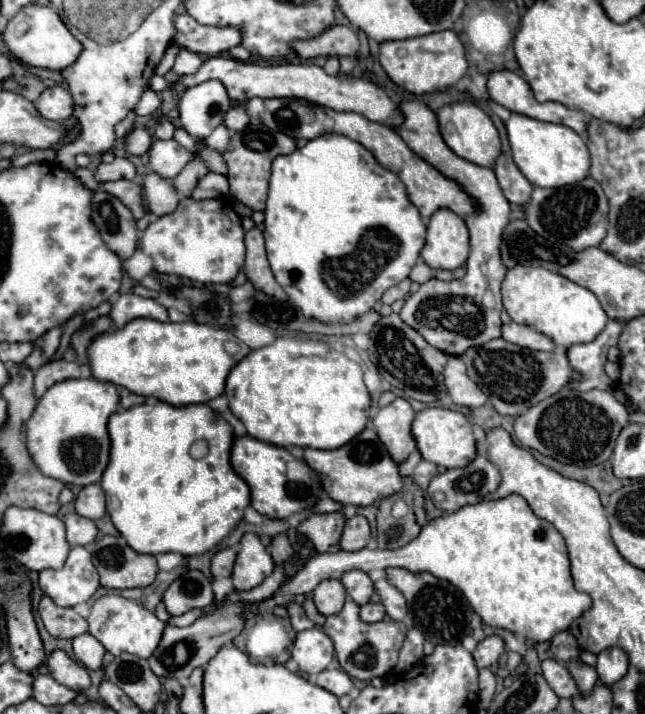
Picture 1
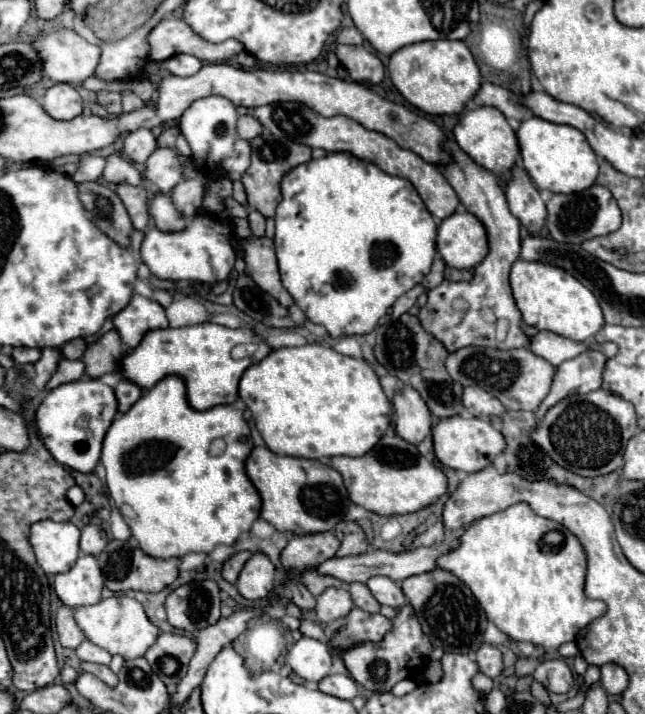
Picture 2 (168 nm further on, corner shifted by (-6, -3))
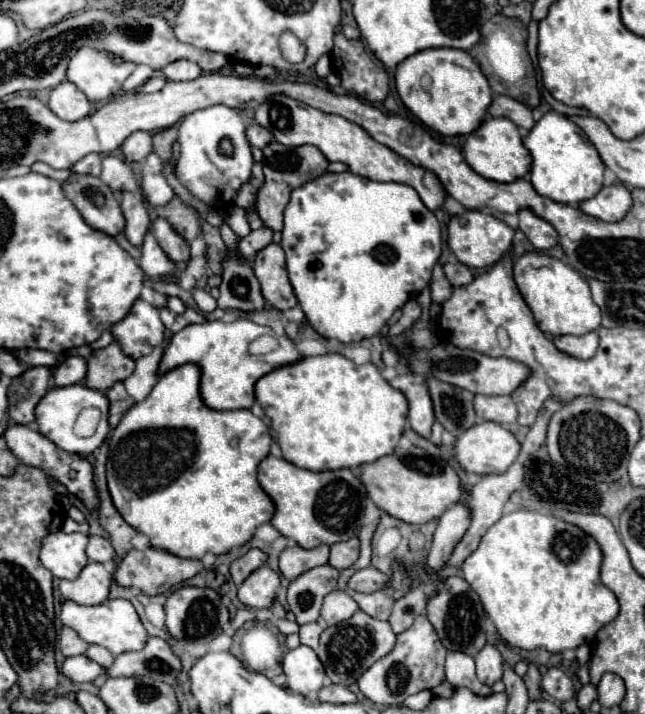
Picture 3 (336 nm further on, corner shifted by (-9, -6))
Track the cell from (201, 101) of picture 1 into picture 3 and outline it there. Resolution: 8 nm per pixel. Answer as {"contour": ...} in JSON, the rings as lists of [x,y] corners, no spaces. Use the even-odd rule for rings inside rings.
{"contour":[[[209,106],[187,114],[179,124],[179,158],[175,162],[177,180],[189,194],[211,208],[223,208],[233,202],[245,182],[251,180],[253,154],[245,138],[243,118],[229,106]]]}

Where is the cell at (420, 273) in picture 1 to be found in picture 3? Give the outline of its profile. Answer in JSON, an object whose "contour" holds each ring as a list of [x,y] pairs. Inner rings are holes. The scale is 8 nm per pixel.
{"contour":[[[437,264],[437,266],[433,268],[433,278],[431,278],[431,298],[433,298],[433,302],[443,304],[445,300],[449,300],[451,290],[453,290],[453,286],[451,286],[449,280],[445,278],[443,266]]]}

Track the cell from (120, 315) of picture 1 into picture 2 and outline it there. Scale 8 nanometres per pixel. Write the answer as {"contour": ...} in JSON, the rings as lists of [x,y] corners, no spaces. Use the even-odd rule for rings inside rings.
{"contour":[[[132,295],[130,303],[114,315],[114,327],[126,347],[136,347],[146,331],[168,327],[168,319],[160,303],[142,295]]]}

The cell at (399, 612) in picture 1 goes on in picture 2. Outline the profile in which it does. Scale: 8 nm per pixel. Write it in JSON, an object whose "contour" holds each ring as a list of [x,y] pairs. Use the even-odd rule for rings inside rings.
{"contour":[[[370,577],[366,585],[380,605],[388,605],[394,609],[402,609],[406,605],[406,597],[396,581],[388,577]]]}

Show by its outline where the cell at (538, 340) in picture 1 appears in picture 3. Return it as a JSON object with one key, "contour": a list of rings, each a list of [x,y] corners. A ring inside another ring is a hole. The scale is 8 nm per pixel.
{"contour":[[[593,330],[583,336],[557,336],[557,338],[553,338],[553,342],[561,352],[587,360],[587,358],[595,356],[595,352],[599,348],[599,334]]]}

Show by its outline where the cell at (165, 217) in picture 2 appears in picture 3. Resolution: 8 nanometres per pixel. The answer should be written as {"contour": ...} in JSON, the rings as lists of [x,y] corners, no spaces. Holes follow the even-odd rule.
{"contour":[[[157,218],[153,222],[153,234],[161,246],[161,250],[167,254],[169,260],[175,264],[185,264],[189,262],[189,246],[187,242],[171,228],[171,224],[165,218]]]}

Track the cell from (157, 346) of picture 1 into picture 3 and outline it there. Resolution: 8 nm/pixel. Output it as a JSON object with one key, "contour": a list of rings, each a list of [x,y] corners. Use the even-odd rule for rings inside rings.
{"contour":[[[239,318],[231,324],[225,324],[221,320],[203,322],[203,324],[189,324],[181,332],[173,334],[163,360],[161,360],[161,372],[169,368],[177,368],[181,364],[193,362],[201,366],[201,396],[203,402],[213,410],[237,410],[237,408],[251,408],[255,404],[255,382],[269,374],[275,368],[281,368],[285,364],[295,364],[303,358],[303,354],[297,350],[295,342],[287,336],[279,336],[279,350],[263,356],[249,354],[249,344],[263,336],[275,332],[269,326],[255,324],[247,318]]]}

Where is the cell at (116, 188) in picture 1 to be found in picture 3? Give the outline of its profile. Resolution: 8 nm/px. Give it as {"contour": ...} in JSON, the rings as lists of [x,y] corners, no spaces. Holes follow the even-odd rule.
{"contour":[[[123,192],[121,212],[123,212],[123,218],[125,218],[123,234],[127,236],[127,240],[133,246],[141,248],[143,236],[149,230],[149,224],[151,224],[143,196],[141,194],[133,194],[133,192]]]}

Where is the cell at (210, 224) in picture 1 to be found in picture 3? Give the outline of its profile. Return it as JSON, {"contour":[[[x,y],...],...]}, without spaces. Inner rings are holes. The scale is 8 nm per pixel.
{"contour":[[[151,232],[145,234],[139,266],[147,276],[165,276],[175,270],[175,264],[165,256],[165,252],[159,248],[159,244]]]}

